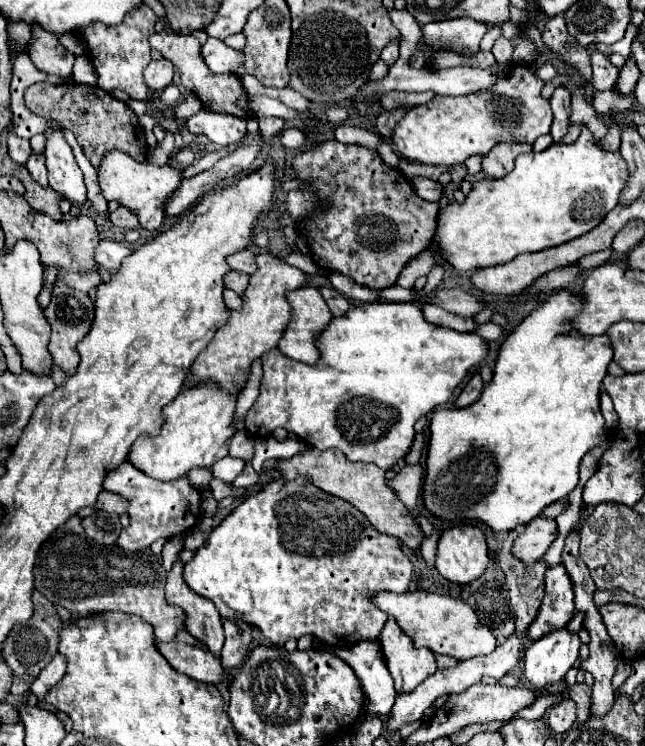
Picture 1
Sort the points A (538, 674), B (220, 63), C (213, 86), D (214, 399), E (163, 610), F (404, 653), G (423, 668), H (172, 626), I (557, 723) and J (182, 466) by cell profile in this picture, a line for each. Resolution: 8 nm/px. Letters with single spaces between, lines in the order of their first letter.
A
B
C
D J
E H
F G
I

